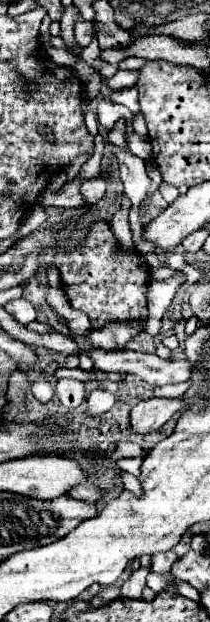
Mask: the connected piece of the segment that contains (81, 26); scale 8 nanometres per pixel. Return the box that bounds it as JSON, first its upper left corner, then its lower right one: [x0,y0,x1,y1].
[75,16,93,48]

